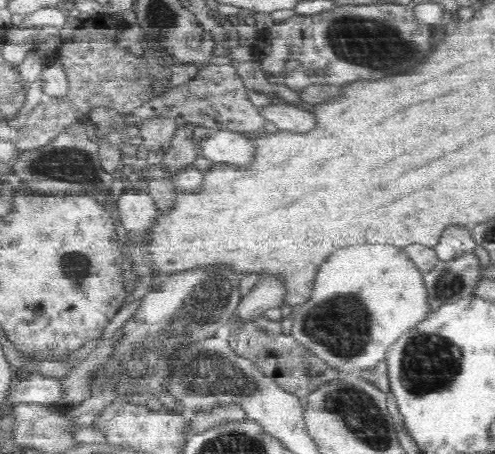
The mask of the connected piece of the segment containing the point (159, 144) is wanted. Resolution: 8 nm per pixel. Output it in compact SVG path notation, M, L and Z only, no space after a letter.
M162 117L146 120L138 125L139 136L143 138L142 146L148 150L149 155L164 154L169 140L175 135L176 127L173 119Z

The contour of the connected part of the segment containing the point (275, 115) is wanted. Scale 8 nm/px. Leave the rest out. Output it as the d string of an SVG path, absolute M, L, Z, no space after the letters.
M270 105L259 109L267 120L273 123L279 131L294 134L308 134L318 126L318 117L306 108L294 105Z

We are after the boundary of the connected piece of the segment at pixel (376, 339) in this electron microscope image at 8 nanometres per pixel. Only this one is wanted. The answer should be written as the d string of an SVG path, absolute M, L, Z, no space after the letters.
M362 244L362 246L350 246L350 248L340 248L340 250L334 250L332 256L326 258L326 262L320 266L318 270L318 276L316 276L316 284L312 289L310 298L302 303L292 313L291 318L293 320L291 334L294 335L296 341L300 344L304 344L309 351L314 352L318 357L324 359L328 365L342 370L346 368L346 372L350 372L352 368L370 368L374 364L378 364L387 356L392 344L405 334L410 328L414 328L416 324L426 320L426 317L431 311L429 303L429 292L425 285L425 275L418 265L404 252L404 249L394 248L394 246L388 246L388 244Z

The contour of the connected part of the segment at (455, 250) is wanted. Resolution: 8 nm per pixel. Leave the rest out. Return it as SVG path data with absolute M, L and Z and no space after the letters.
M448 224L440 232L440 239L434 246L439 260L450 260L460 252L473 250L477 242L471 230L471 227L464 224Z

